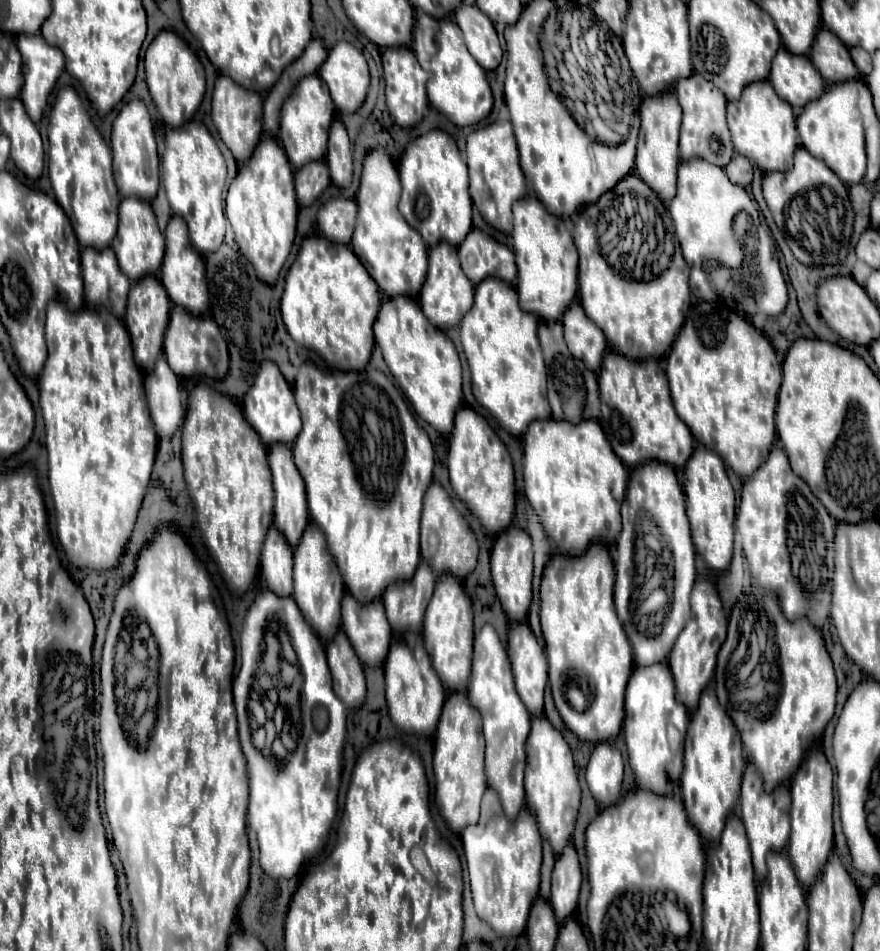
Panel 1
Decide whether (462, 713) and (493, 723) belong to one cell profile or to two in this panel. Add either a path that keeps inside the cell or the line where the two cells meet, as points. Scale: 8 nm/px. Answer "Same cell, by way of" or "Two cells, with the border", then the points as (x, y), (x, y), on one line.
Two cells, with the border (467, 692), (469, 702), (473, 705), (473, 708), (477, 709), (477, 712), (481, 713), (482, 735), (485, 739), (485, 778), (488, 787)

